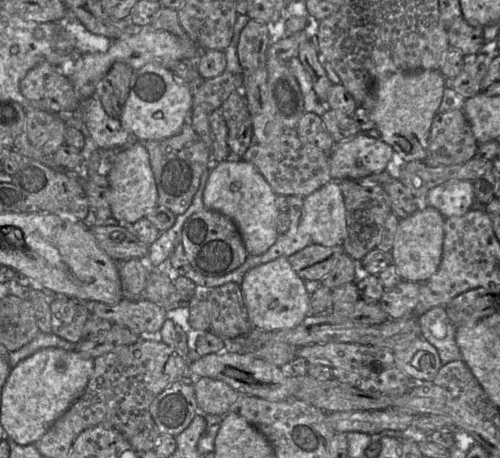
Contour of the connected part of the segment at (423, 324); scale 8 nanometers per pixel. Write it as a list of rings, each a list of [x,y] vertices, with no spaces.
[[[445,307],[431,308],[418,321],[421,337],[437,349],[443,365],[461,360],[461,352],[455,340],[456,327],[450,321]]]

